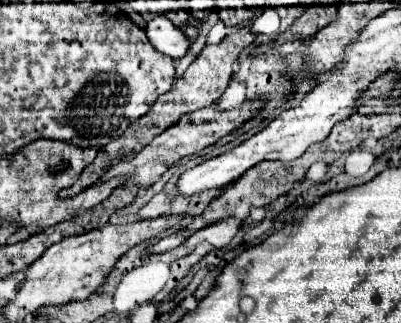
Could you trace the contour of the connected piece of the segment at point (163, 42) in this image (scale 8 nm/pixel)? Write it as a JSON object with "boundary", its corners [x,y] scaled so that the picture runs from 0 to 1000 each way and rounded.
{"boundary":[[[392,50],[387,62],[377,62],[362,99],[382,149],[421,180],[451,180],[471,149],[471,124],[461,118],[461,105],[441,93],[411,50]]]}

